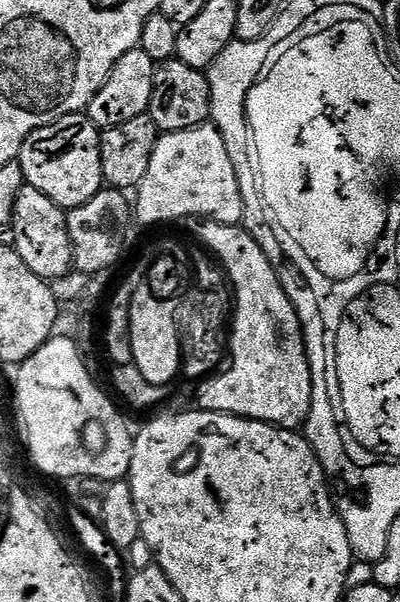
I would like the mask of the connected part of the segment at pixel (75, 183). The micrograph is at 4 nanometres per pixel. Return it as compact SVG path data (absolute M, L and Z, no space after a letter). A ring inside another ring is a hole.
M71 113L53 125L34 131L22 143L18 158L27 188L42 191L46 199L54 199L65 211L82 207L98 191L105 188L100 150L101 130L84 113Z

